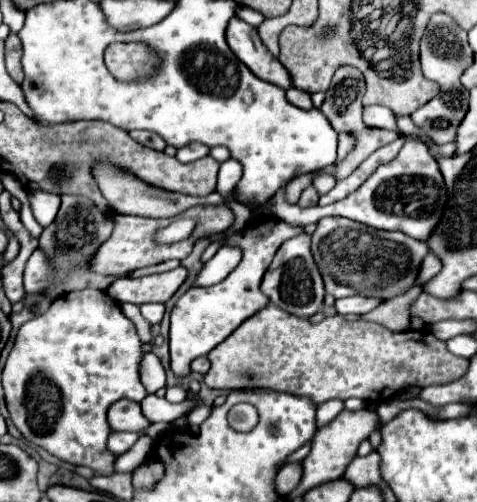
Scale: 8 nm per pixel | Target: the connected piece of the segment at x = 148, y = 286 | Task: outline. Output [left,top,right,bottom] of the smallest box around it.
[108,265,188,305]

